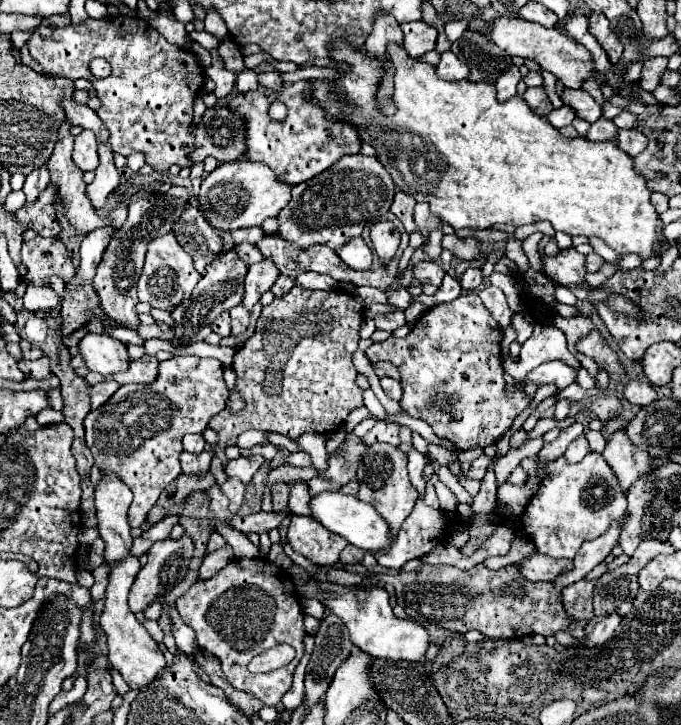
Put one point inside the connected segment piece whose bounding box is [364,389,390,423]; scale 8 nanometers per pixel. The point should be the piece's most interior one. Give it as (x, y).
(370, 401)

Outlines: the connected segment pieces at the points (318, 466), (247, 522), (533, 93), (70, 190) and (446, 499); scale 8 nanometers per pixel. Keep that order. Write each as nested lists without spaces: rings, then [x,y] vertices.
[[[304,433],[300,439],[296,439],[300,449],[310,453],[312,457],[312,467],[318,471],[318,477],[324,479],[324,473],[328,469],[328,451],[326,451],[326,441],[318,433]]]
[[[258,511],[258,513],[252,513],[252,515],[246,515],[246,517],[238,517],[234,515],[228,525],[232,525],[234,529],[242,531],[242,533],[264,533],[264,531],[270,531],[274,527],[280,525],[280,521],[284,519],[284,513],[266,513],[266,511]]]
[[[528,87],[524,93],[524,101],[536,115],[546,117],[552,111],[552,103],[550,103],[544,87]]]
[[[62,123],[60,131],[58,131],[58,143],[48,159],[48,169],[50,169],[50,183],[56,185],[56,197],[62,201],[64,207],[64,215],[68,219],[68,223],[76,229],[76,233],[80,235],[88,235],[90,231],[104,227],[106,219],[100,217],[94,209],[94,205],[90,205],[90,197],[86,197],[86,183],[82,179],[82,171],[74,165],[72,161],[72,149],[74,149],[74,137],[70,135],[70,123]]]
[[[440,481],[434,487],[436,487],[436,495],[440,499],[440,509],[444,509],[444,511],[456,511],[456,507],[458,507],[456,495],[444,483],[440,483]]]

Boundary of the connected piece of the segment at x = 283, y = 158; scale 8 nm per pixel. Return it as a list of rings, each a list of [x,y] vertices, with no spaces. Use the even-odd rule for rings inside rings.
[[[312,81],[298,83],[282,83],[280,91],[270,93],[264,85],[248,93],[236,93],[228,101],[228,109],[238,113],[246,123],[246,153],[244,157],[250,161],[266,163],[282,183],[298,185],[326,171],[330,165],[338,163],[344,155],[360,153],[362,139],[358,137],[358,129],[348,125],[346,121],[336,121],[328,117],[328,113],[320,107],[316,99],[308,99],[306,95],[312,89]],[[272,101],[282,101],[288,105],[288,117],[284,123],[274,123],[268,117],[268,107]]]

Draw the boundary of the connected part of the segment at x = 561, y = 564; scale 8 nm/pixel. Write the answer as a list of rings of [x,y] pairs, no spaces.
[[[534,551],[532,555],[524,557],[520,563],[514,563],[520,567],[520,573],[524,579],[528,581],[554,581],[556,575],[572,569],[572,561],[570,559],[554,559],[554,557],[546,557],[544,553]]]

